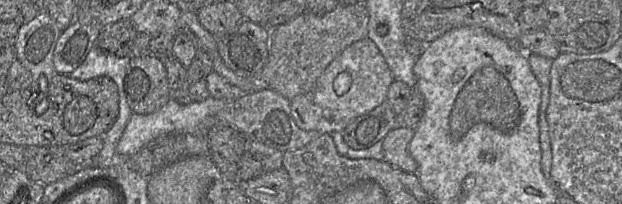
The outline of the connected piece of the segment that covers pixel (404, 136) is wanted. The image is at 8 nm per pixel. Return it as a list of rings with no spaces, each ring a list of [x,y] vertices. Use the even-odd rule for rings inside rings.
[[[395,126],[382,140],[384,161],[407,173],[418,175],[418,164],[408,151],[413,128]]]

